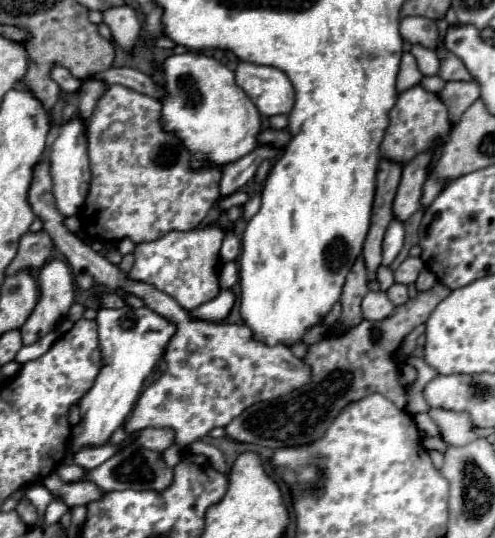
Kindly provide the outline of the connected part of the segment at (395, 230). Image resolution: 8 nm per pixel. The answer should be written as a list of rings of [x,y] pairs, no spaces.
[[[392,218],[390,226],[386,228],[384,242],[382,242],[382,264],[384,266],[392,264],[392,260],[398,256],[402,244],[404,244],[404,226],[398,218]]]

